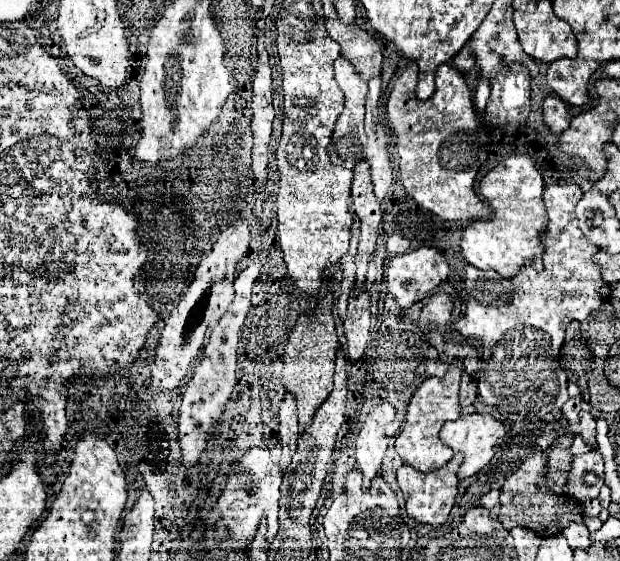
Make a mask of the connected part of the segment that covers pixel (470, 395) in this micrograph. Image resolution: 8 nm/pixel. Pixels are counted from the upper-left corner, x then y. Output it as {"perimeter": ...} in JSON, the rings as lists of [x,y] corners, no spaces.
{"perimeter":[[[463,373],[463,381],[461,381],[461,393],[459,393],[459,403],[461,407],[467,407],[471,403],[475,403],[477,397],[477,383],[471,375]]]}

